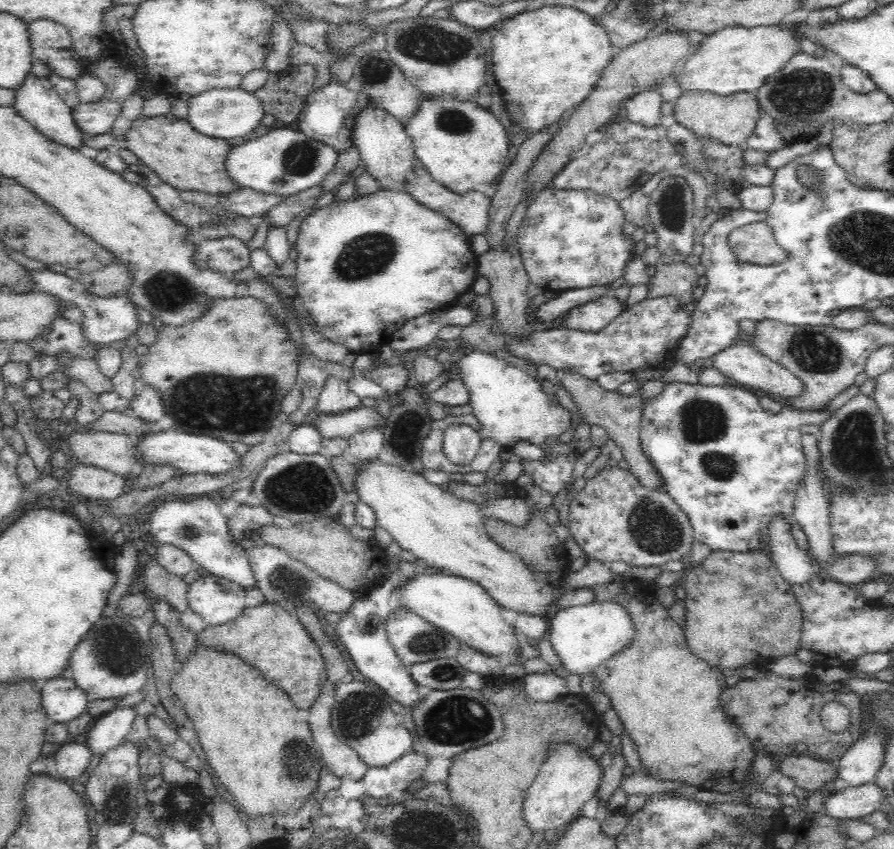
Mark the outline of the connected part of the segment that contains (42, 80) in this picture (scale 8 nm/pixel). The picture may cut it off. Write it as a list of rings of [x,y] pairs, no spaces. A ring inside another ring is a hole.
[[[28,72],[26,78],[22,80],[22,84],[18,88],[12,89],[12,91],[14,91],[14,104],[12,104],[12,107],[33,128],[42,132],[42,135],[48,139],[68,148],[76,149],[82,146],[82,140],[86,139],[86,136],[74,123],[71,106],[64,103],[62,97],[54,90],[47,77],[36,77],[33,73]]]

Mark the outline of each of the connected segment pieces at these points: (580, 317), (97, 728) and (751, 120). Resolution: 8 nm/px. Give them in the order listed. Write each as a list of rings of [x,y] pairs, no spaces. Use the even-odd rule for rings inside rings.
[[[603,296],[598,300],[570,308],[563,316],[562,328],[581,332],[599,332],[625,308],[616,297]]]
[[[122,707],[100,715],[94,726],[87,729],[85,743],[90,754],[102,758],[108,751],[118,747],[131,732],[135,711],[133,707]]]
[[[689,90],[684,91],[674,100],[673,115],[678,124],[702,139],[738,147],[744,146],[754,133],[761,112],[754,92],[736,92],[736,94],[720,96],[710,91]]]

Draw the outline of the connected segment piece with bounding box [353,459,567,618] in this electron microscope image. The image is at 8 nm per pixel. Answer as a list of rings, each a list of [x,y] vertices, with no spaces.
[[[378,459],[368,463],[358,463],[358,474],[353,482],[354,492],[359,500],[374,509],[375,527],[387,530],[402,549],[408,550],[426,562],[428,569],[439,570],[444,574],[461,576],[472,580],[487,590],[497,604],[502,607],[533,616],[548,618],[553,614],[558,594],[557,587],[567,572],[534,573],[524,565],[524,561],[506,549],[502,549],[490,537],[488,519],[498,519],[510,525],[523,527],[530,519],[532,510],[520,497],[490,498],[482,501],[459,499],[450,491],[428,483],[420,473],[409,472],[402,467],[381,463]]]

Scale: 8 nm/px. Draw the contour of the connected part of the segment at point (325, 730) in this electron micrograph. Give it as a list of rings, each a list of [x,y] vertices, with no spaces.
[[[327,684],[305,711],[304,716],[310,727],[314,743],[319,747],[324,764],[328,770],[342,778],[360,780],[368,766],[356,754],[356,751],[344,744],[331,725],[331,710],[335,701],[335,688]]]

